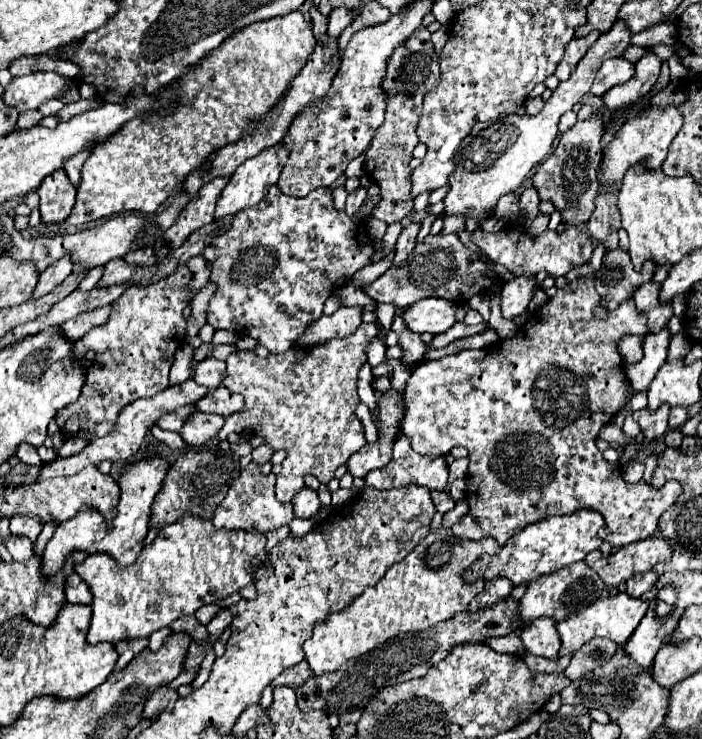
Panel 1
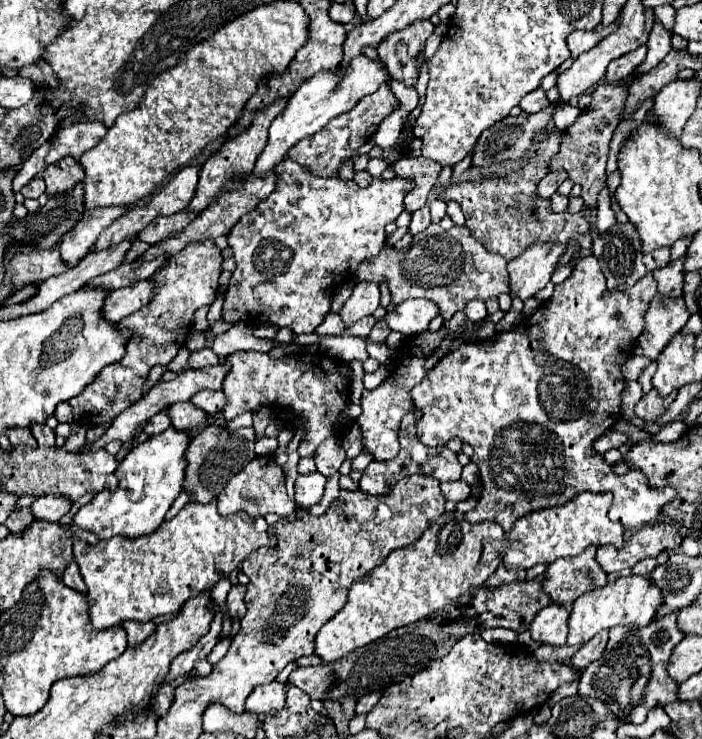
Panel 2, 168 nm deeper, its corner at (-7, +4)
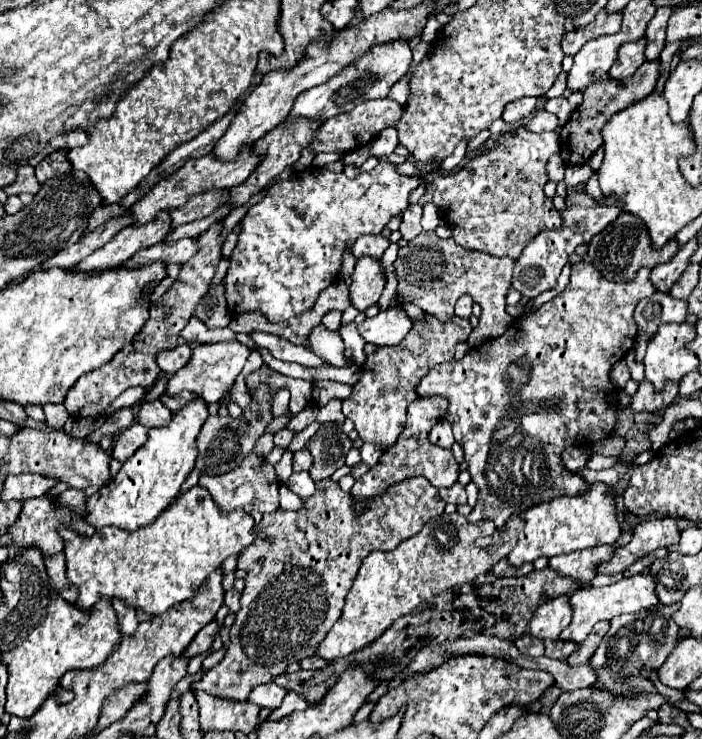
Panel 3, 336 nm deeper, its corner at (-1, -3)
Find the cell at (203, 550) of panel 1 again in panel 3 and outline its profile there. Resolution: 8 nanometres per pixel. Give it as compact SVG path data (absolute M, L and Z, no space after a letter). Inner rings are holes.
M200 485L188 489L186 493L176 495L170 507L164 509L162 517L158 517L152 525L140 527L136 531L104 527L98 529L92 537L86 537L72 531L70 527L60 527L60 535L64 539L68 579L80 591L76 607L88 611L100 597L122 597L126 605L132 605L134 609L142 609L148 615L160 615L172 605L190 599L198 591L202 581L212 571L216 571L226 557L230 557L232 553L240 553L244 547L252 545L256 537L252 527L254 527L252 515L244 513L242 509L234 509L232 513L222 515L220 507L214 503L210 493Z

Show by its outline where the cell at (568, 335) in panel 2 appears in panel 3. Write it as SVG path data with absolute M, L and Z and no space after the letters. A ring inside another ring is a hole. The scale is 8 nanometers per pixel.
M576 263L572 265L570 285L552 301L514 319L504 335L470 349L464 359L436 365L420 381L420 397L444 395L448 399L448 411L442 419L452 425L454 437L464 449L472 481L480 489L468 521L492 519L502 529L514 513L522 513L540 501L586 491L588 483L570 483L570 471L564 467L560 453L568 445L596 443L616 429L618 401L608 373L634 347L638 333L632 317L634 309L640 299L656 291L648 277L650 269L640 269L632 281L614 283L604 279L592 263Z

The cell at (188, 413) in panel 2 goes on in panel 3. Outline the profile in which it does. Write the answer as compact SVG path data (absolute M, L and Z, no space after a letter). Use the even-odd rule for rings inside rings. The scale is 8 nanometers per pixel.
M146 401L146 403L140 403L136 417L138 417L138 423L148 429L150 427L164 427L170 423L172 411L166 409L160 401Z

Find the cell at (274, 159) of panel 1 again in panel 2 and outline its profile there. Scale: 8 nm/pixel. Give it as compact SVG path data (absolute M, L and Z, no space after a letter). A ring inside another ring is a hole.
M358 56L358 58L352 60L352 64L344 72L344 76L340 76L336 72L322 72L322 74L316 74L314 78L310 78L308 82L304 82L298 88L298 94L294 94L288 100L288 104L282 110L282 114L278 114L274 118L274 122L272 122L272 126L268 130L268 144L258 154L252 174L260 176L260 178L264 174L270 174L274 170L274 166L286 158L288 150L292 146L296 146L298 140L308 138L310 134L322 130L322 126L326 126L332 118L340 116L342 112L348 112L360 98L376 92L378 86L382 82L386 82L388 78L390 78L388 72L382 70L374 60L370 60L366 56Z

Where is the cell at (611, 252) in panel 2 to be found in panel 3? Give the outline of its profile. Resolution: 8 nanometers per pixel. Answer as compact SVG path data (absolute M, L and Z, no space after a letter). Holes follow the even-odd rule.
M622 213L612 225L608 225L608 229L604 229L604 233L598 233L592 241L590 241L590 249L588 249L588 259L590 263L604 273L602 277L608 277L612 281L632 281L636 271L640 267L656 267L660 263L670 261L676 253L678 253L678 241L672 239L668 241L668 245L660 247L660 249L652 249L652 239L648 237L648 229L646 225L636 219L632 213Z

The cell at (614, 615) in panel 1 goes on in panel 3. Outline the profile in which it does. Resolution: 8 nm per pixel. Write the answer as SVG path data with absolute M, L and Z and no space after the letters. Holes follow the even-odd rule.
M640 573L634 577L622 577L618 583L608 585L608 587L584 587L584 589L576 589L576 593L572 593L570 597L572 609L574 609L574 617L572 623L560 633L560 637L564 641L576 641L582 643L584 637L590 633L590 629L594 627L594 623L604 621L604 619L612 619L616 615L622 613L636 613L642 609L650 609L654 605L658 605L658 597L654 591L654 581L650 573Z

